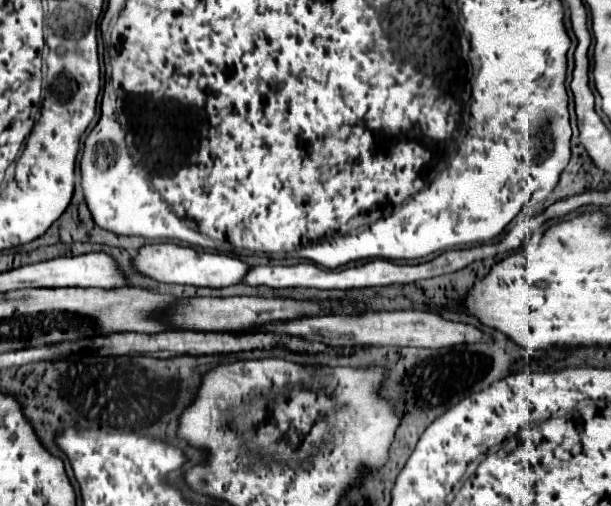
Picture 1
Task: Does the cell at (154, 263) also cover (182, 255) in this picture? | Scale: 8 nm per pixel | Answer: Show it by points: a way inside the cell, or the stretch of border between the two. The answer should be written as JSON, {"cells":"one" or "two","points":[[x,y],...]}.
{"cells":"one","points":[[168,260]]}

